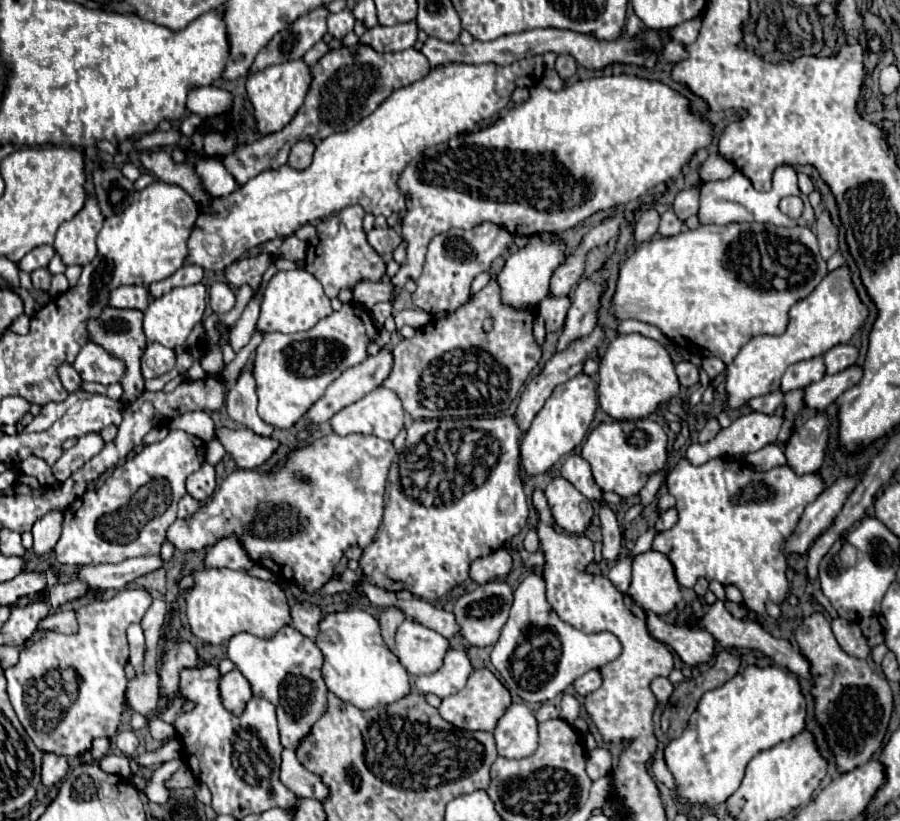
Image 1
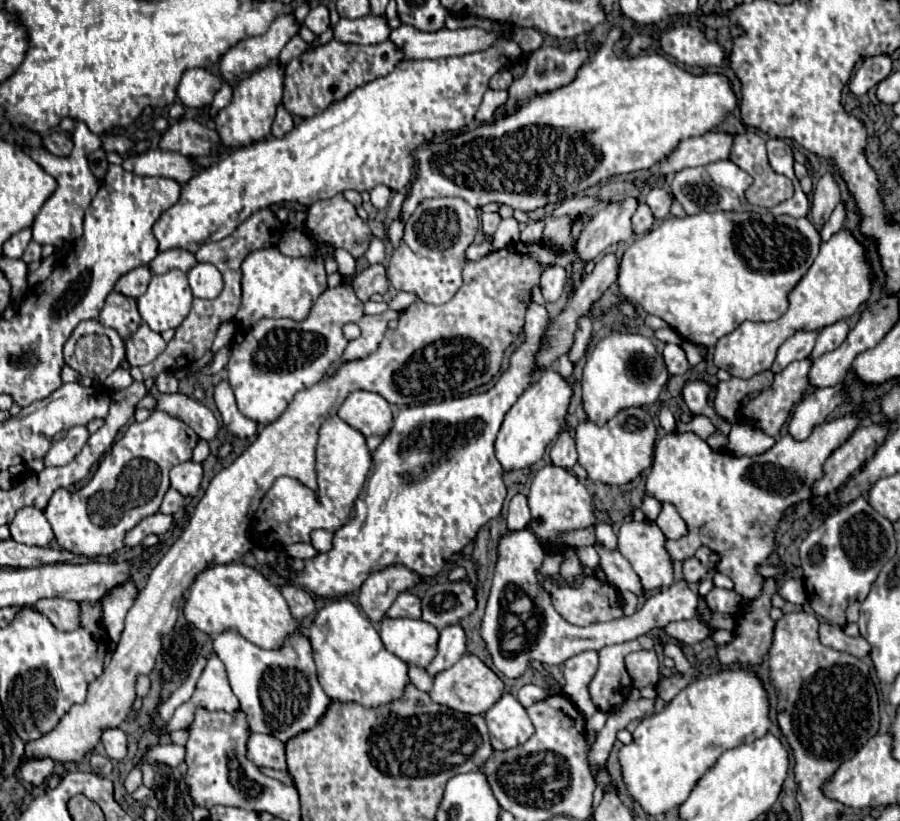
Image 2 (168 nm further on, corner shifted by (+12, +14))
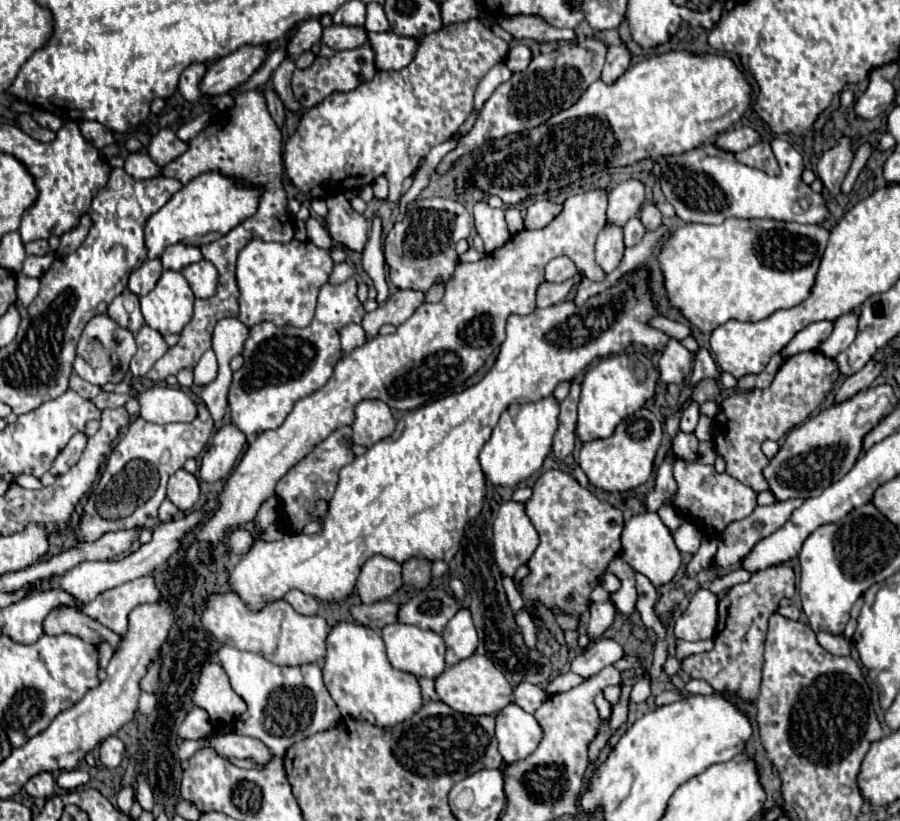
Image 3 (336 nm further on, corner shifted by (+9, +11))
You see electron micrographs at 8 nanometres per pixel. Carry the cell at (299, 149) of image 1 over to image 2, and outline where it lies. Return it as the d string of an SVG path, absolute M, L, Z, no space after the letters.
M278 105L276 109L276 119L272 123L272 135L274 137L282 137L284 133L288 133L294 127L292 123L292 115L284 109L284 105Z

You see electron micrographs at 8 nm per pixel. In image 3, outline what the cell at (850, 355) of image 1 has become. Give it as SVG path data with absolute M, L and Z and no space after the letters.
M849 312L835 320L835 328L831 336L819 346L819 352L825 354L827 358L835 358L839 352L843 352L855 338L857 332L857 314Z

